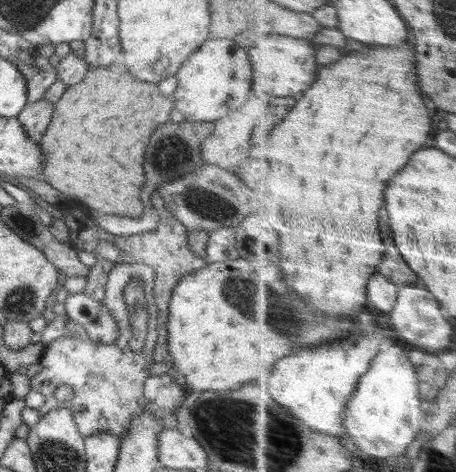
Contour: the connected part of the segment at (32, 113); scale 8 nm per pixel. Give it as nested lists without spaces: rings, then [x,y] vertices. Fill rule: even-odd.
[[[42,98],[34,103],[28,103],[17,116],[27,136],[34,141],[34,143],[39,144],[44,137],[48,124],[50,120],[52,120],[52,115],[54,115],[53,105],[51,102]]]

